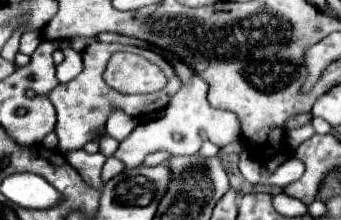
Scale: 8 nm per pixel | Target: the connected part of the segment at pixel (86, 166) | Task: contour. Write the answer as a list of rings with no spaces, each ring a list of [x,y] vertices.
[[[75,149],[75,151],[67,151],[65,153],[67,161],[79,171],[81,179],[101,191],[103,189],[103,181],[101,180],[102,168],[105,164],[105,157],[101,153],[95,153],[95,155],[89,155],[85,149]]]

